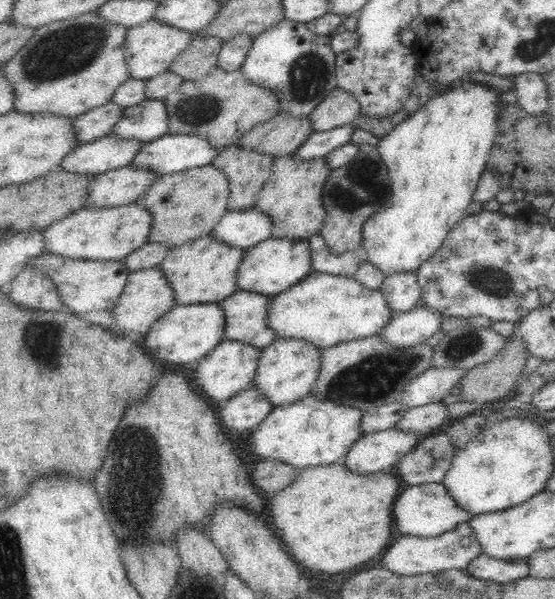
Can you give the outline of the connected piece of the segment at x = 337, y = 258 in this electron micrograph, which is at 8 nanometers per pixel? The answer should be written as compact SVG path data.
M319 232L309 238L311 249L311 270L337 276L353 277L358 266L363 262L359 257L345 254L335 255L331 253L327 245L323 243L323 237Z

